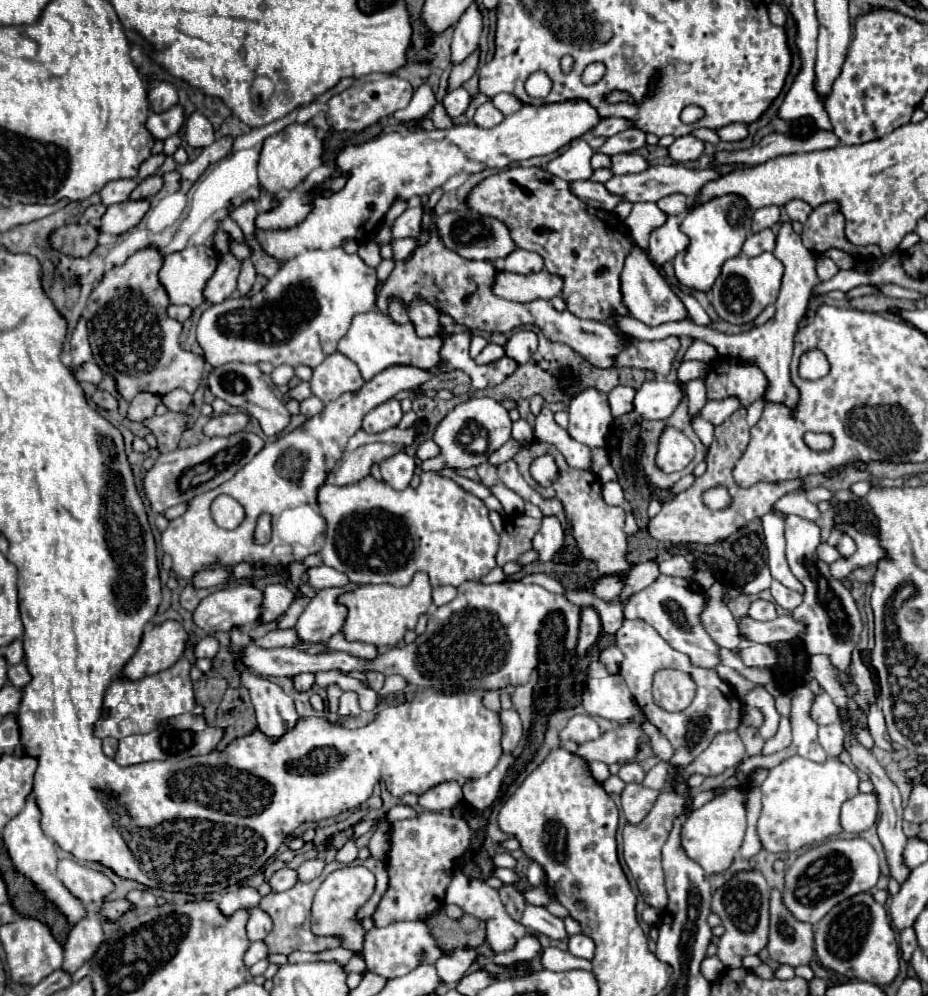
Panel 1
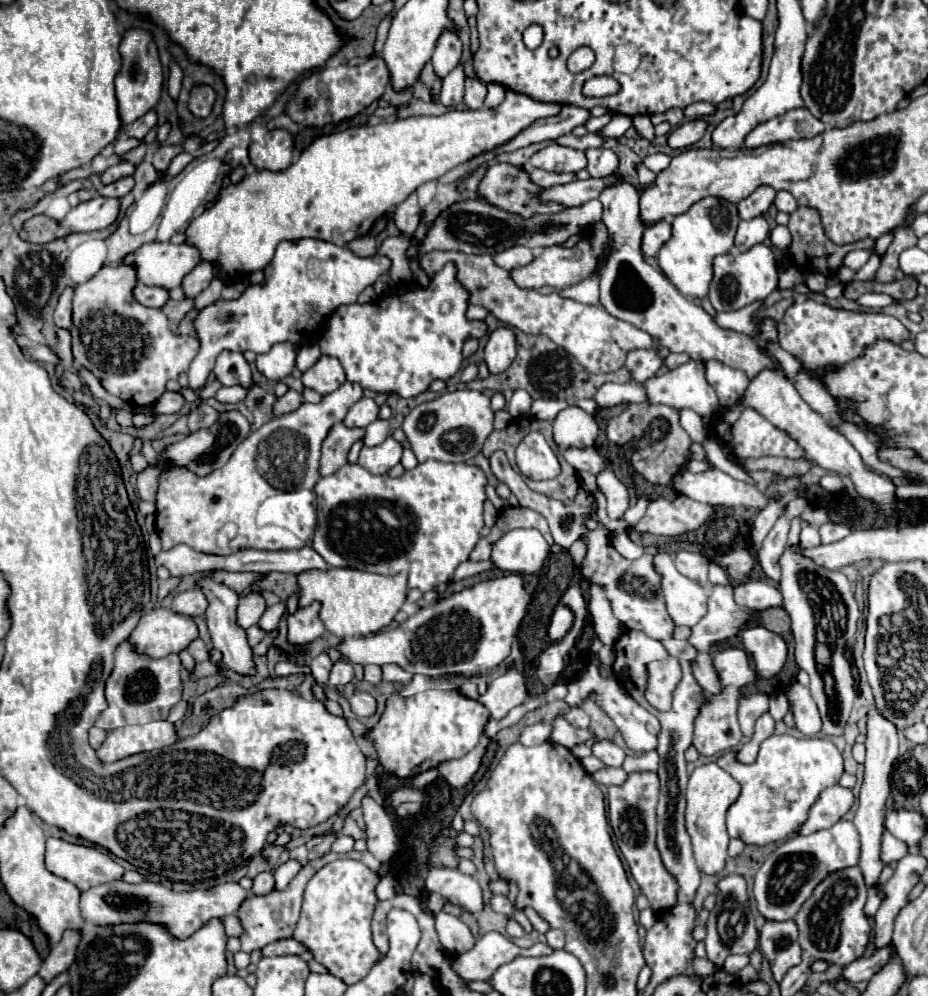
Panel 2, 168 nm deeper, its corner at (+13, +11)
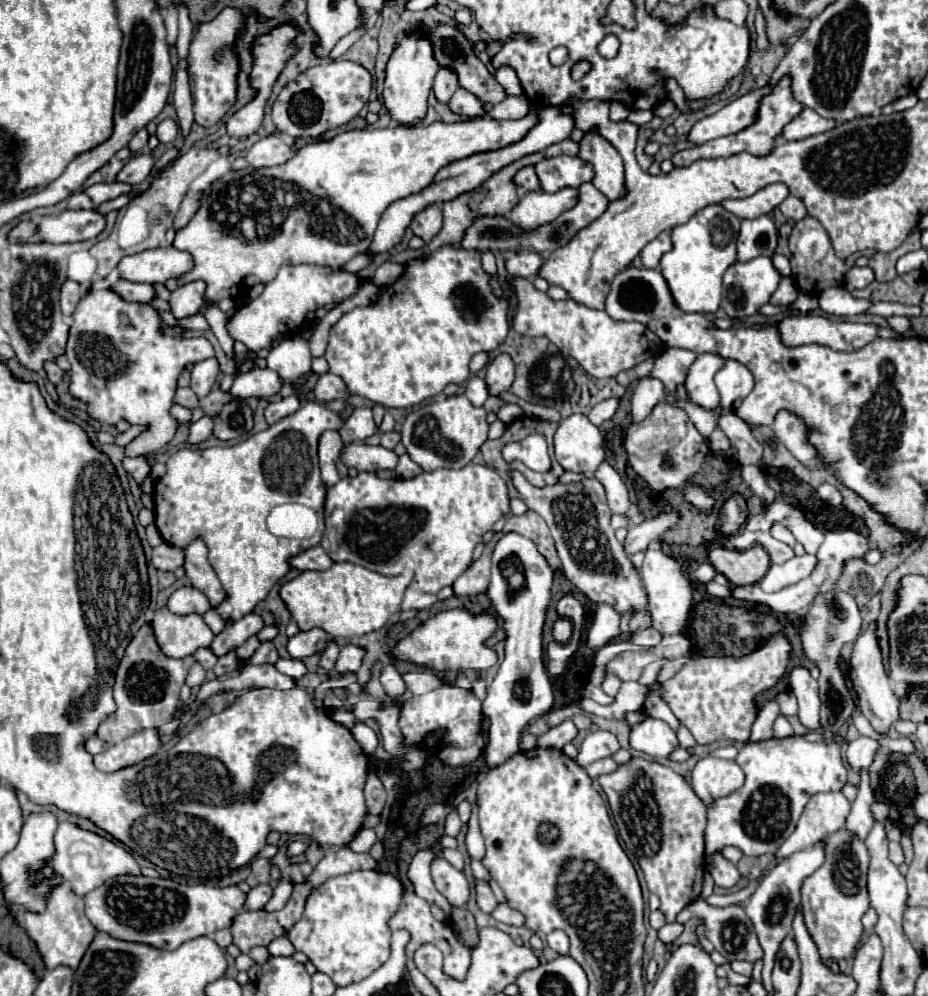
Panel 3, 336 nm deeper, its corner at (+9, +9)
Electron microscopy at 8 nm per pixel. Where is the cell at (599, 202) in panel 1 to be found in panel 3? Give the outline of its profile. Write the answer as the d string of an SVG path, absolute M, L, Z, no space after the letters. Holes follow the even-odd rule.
M525 166L523 170L519 170L519 174L515 176L515 182L519 186L523 186L523 190L541 190L541 182L539 182L533 166Z

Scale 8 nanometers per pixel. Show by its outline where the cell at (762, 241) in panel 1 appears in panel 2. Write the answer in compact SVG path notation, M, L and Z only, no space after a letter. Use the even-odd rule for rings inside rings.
M757 216L753 220L739 224L739 230L735 234L735 246L737 246L737 250L747 252L755 244L765 242L767 236L769 236L769 224L763 216Z

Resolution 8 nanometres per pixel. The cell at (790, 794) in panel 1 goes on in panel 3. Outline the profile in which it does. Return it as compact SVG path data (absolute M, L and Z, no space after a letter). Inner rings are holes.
M803 736L771 738L763 742L745 742L739 748L735 762L745 770L745 784L727 798L719 798L707 810L705 852L737 846L745 856L761 856L777 852L795 828L805 804L819 792L845 786L847 768L841 760L843 738L833 736L833 742L809 742Z

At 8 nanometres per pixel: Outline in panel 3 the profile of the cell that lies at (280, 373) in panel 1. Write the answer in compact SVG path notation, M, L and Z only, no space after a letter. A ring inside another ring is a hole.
M301 336L285 338L267 356L267 368L275 370L283 382L295 382L311 370L309 342Z

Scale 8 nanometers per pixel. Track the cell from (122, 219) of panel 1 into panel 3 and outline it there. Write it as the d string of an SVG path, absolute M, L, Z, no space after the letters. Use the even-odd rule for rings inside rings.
M65 210L61 216L43 218L37 228L43 242L81 242L103 232L105 216L97 210Z

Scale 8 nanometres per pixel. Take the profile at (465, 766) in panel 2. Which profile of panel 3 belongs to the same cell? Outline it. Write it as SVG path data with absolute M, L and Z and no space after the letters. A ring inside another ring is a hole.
M479 736L477 742L475 742L473 746L469 746L469 748L447 746L447 748L443 748L437 756L439 756L439 760L441 760L443 764L447 764L447 766L467 766L467 764L473 764L473 762L481 756L483 748L485 748L485 738Z

